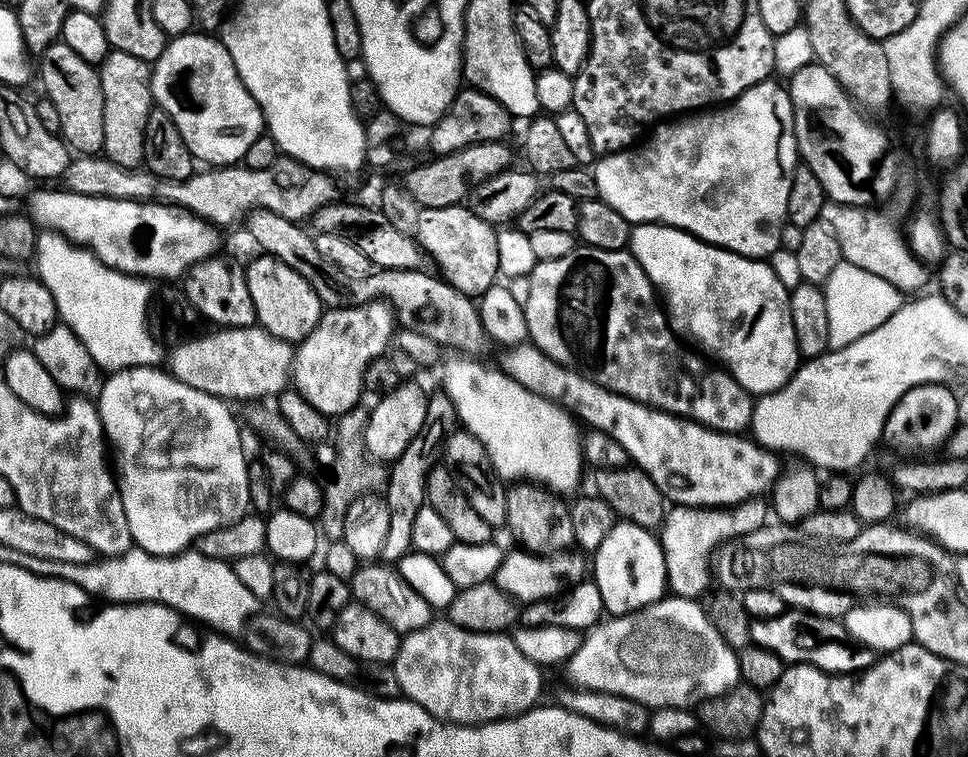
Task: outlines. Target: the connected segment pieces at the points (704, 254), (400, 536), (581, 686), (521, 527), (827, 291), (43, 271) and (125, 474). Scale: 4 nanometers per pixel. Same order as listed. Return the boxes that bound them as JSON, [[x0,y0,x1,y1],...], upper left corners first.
[[631,224,802,394],[379,391,457,562],[566,595,741,710],[504,482,575,556],[822,262,902,349],[35,230,166,373],[110,386,250,556]]

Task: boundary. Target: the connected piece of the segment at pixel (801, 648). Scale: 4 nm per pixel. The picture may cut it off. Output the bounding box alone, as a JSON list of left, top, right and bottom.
[752,610,878,674]

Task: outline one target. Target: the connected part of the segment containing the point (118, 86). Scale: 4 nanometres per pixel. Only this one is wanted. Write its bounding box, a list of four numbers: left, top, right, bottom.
[98,50,154,168]

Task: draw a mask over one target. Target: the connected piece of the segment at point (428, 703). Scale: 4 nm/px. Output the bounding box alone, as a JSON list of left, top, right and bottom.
[394,618,544,726]

